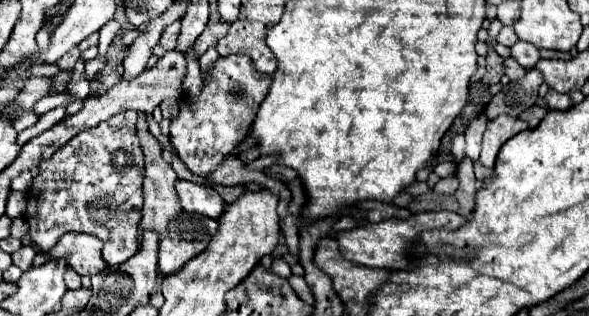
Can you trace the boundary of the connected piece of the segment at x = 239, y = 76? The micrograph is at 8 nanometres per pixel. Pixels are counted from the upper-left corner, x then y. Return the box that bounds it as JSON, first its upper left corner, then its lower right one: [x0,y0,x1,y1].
[170,55,272,175]

